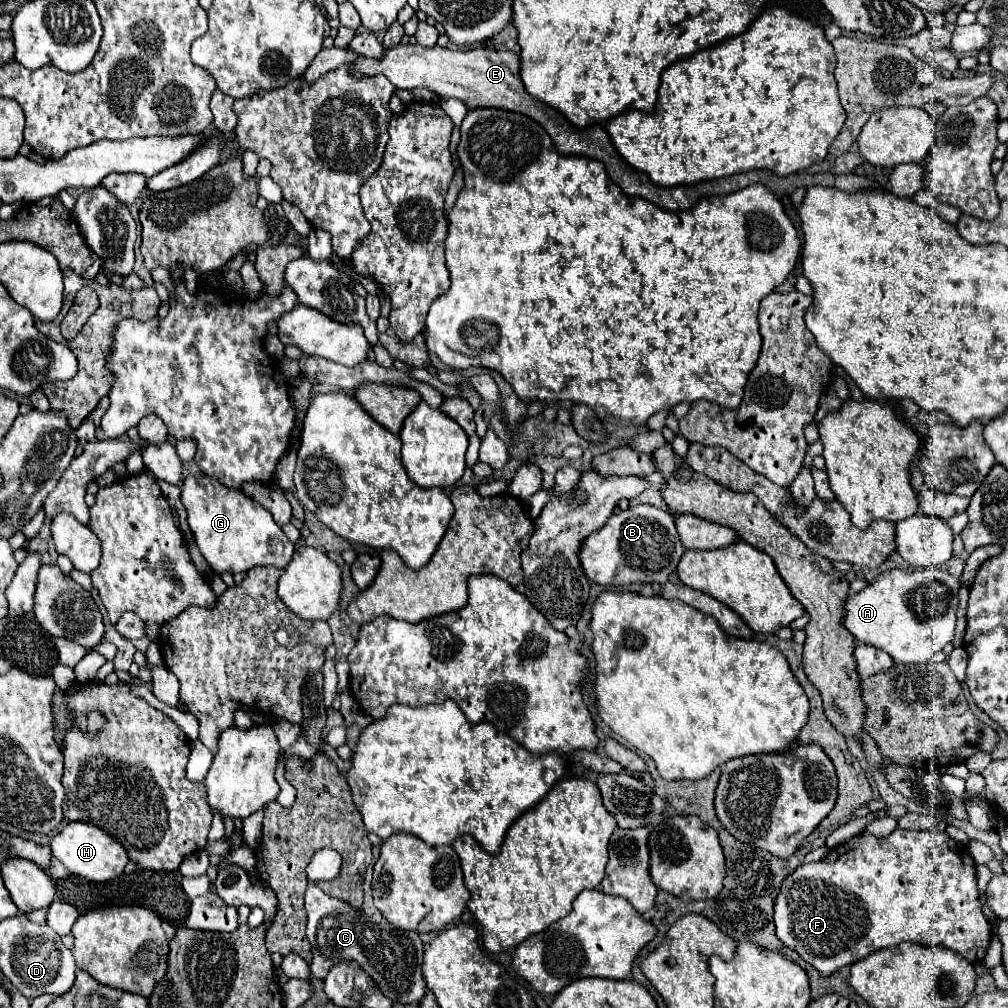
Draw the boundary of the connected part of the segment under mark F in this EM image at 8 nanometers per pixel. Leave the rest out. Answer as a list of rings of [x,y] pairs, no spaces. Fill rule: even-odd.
[[[898,827],[888,837],[860,833],[830,849],[822,861],[802,863],[782,883],[774,903],[774,923],[778,939],[822,975],[832,975],[840,967],[904,941],[942,945],[970,963],[978,963],[984,959],[992,937],[992,927],[982,913],[978,897],[976,865],[964,843],[940,831],[906,831]]]

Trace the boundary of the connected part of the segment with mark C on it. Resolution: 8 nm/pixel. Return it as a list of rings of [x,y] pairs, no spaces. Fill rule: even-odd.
[[[318,887],[306,889],[306,911],[308,911],[308,941],[312,945],[312,963],[310,963],[310,979],[308,983],[322,981],[330,967],[340,961],[356,961],[380,987],[384,995],[392,1001],[400,1003],[420,1003],[426,993],[424,975],[420,971],[420,963],[424,957],[424,945],[416,931],[404,931],[392,927],[392,923],[372,923],[370,917],[362,911],[356,911],[348,903],[340,899],[332,899],[328,895],[312,893]]]

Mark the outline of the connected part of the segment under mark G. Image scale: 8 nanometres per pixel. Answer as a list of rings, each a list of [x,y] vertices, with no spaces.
[[[186,477],[184,485],[182,485],[182,505],[188,511],[188,525],[194,533],[196,545],[200,549],[200,553],[204,555],[204,559],[210,563],[210,567],[222,575],[226,571],[230,573],[246,573],[248,569],[256,567],[256,565],[274,565],[274,567],[286,567],[286,563],[290,561],[292,553],[294,553],[294,543],[282,533],[282,529],[274,523],[272,515],[258,505],[254,499],[246,497],[242,491],[238,489],[228,489],[224,485],[220,485],[216,479],[212,477]]]

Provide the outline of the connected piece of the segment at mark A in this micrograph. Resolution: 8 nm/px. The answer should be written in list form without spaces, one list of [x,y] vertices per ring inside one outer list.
[[[940,567],[890,569],[888,573],[880,573],[878,579],[870,583],[864,591],[850,595],[846,599],[844,627],[852,633],[856,643],[868,643],[888,653],[898,663],[928,663],[954,637],[958,587],[960,587],[960,581],[948,575],[946,571],[942,571]]]

